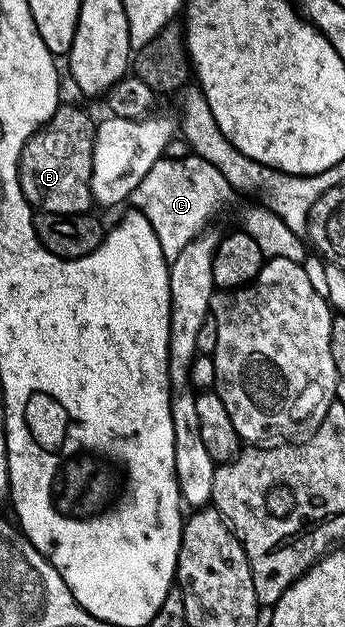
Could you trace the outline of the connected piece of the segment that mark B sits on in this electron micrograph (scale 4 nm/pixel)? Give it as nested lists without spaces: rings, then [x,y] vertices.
[[[56,106],[53,117],[39,128],[19,154],[19,187],[32,208],[58,215],[82,215],[93,207],[91,166],[96,120],[79,107]]]

